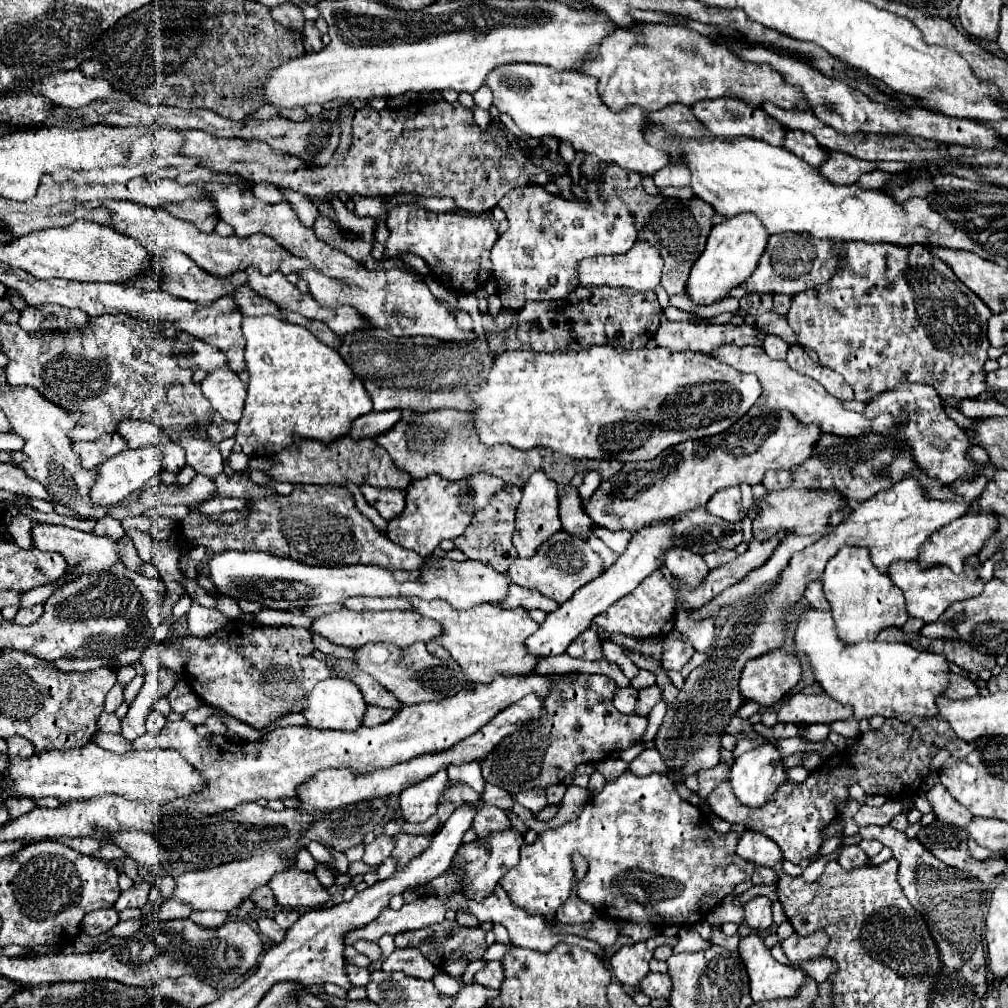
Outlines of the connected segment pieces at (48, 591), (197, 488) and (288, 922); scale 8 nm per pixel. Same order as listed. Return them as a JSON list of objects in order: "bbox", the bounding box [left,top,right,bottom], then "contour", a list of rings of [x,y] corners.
[{"bbox":[21,579,61,607],"contour":[[[57,579],[57,581],[53,581],[53,583],[47,583],[47,585],[43,585],[43,587],[35,587],[35,589],[27,591],[27,593],[21,597],[21,607],[31,607],[31,605],[35,605],[35,603],[45,603],[45,601],[59,589],[59,581],[61,581],[61,579]]]},{"bbox":[111,475,217,519],"contour":[[[195,475],[195,479],[187,485],[157,485],[139,497],[137,503],[129,505],[119,505],[111,509],[111,517],[115,519],[125,519],[125,517],[135,517],[145,513],[147,509],[153,507],[165,507],[165,505],[195,505],[201,501],[209,501],[217,497],[217,487],[215,481],[205,477],[205,475]]]},{"bbox":[275,911,297,929],"contour":[[[279,911],[277,915],[275,915],[275,921],[283,927],[283,929],[289,929],[295,921],[297,921],[297,913],[295,911]]]}]

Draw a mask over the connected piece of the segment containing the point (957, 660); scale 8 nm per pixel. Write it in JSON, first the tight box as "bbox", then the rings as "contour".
{"bbox":[929,639,995,673],"contour":[[[937,639],[937,641],[931,641],[929,651],[945,655],[949,661],[959,665],[967,673],[979,673],[983,669],[993,669],[995,667],[995,657],[993,655],[983,655],[983,653],[975,651],[971,645],[967,645],[963,641]]]}

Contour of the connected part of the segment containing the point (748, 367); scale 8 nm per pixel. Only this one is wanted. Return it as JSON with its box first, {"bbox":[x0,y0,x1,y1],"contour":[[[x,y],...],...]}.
{"bbox":[709,343,893,437],"contour":[[[731,343],[717,347],[715,351],[709,353],[713,359],[719,359],[721,363],[727,363],[731,367],[735,367],[737,371],[743,373],[755,373],[759,377],[759,383],[763,385],[763,393],[757,399],[757,407],[767,407],[767,409],[787,409],[795,419],[799,419],[801,423],[819,423],[821,431],[825,433],[833,433],[833,435],[843,435],[843,437],[851,437],[851,435],[859,435],[863,431],[891,431],[893,427],[893,415],[879,415],[877,419],[865,419],[863,415],[855,413],[855,411],[845,411],[841,407],[841,401],[835,399],[833,395],[829,395],[815,379],[805,377],[797,371],[793,371],[785,361],[775,361],[771,357],[767,357],[767,353],[757,347],[757,345],[747,345],[747,347],[735,347]]]}

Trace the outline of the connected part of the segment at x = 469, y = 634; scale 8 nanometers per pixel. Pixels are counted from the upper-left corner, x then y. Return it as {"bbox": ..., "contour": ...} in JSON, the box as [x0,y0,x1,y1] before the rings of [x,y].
{"bbox":[405,597,537,683],"contour":[[[405,597],[413,611],[417,611],[423,617],[435,619],[441,623],[443,631],[433,639],[433,643],[445,647],[461,667],[467,679],[475,683],[491,683],[497,673],[503,675],[519,675],[519,673],[529,673],[537,665],[537,657],[529,655],[523,641],[537,631],[537,623],[529,617],[527,609],[515,607],[515,609],[503,609],[503,607],[493,607],[493,605],[479,605],[471,609],[453,609],[445,599],[433,599],[433,601],[423,601],[419,597]]]}

